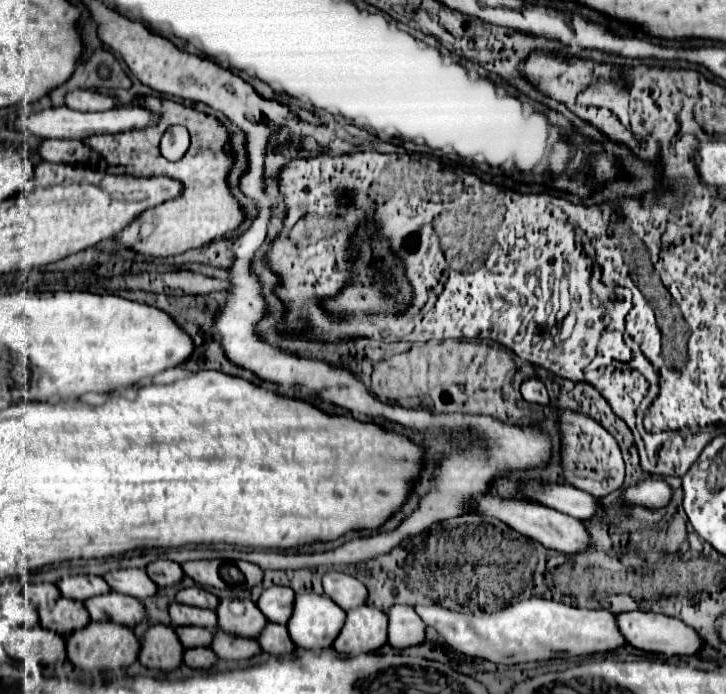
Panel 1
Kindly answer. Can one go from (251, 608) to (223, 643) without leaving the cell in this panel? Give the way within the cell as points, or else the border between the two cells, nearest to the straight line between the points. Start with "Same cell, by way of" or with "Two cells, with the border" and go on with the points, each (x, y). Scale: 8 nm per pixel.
Two cells, with the border (217, 629), (220, 629), (223, 633), (231, 634), (232, 636), (239, 636), (242, 638), (251, 638), (257, 640)

